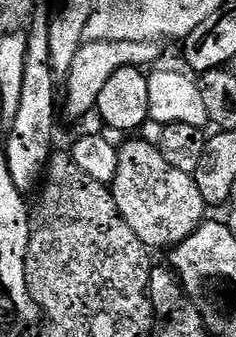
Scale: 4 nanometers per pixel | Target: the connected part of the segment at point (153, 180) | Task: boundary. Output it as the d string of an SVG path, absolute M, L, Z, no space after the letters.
M139 137L129 139L132 140L118 150L118 173L116 180L110 185L112 196L118 205L118 213L126 221L126 225L130 225L130 229L134 229L134 233L138 233L140 240L149 249L177 247L193 235L200 228L201 223L205 222L206 204L202 193L198 193L198 185L193 176L174 169L174 165L170 165L170 161L166 161L166 157L162 157L157 144L147 143L145 139Z

